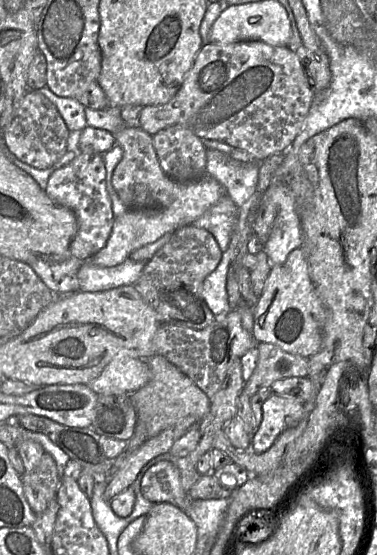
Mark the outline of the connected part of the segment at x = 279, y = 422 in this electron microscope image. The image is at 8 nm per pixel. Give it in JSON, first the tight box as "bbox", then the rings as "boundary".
{"bbox":[251,392,305,452],"boundary":[[[274,392],[263,404],[263,419],[252,435],[251,450],[266,452],[286,430],[285,419],[291,414],[297,414],[299,423],[305,414],[305,403],[297,396]]]}

